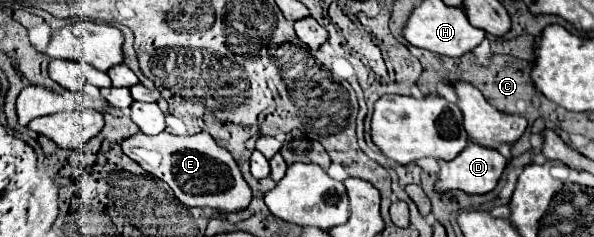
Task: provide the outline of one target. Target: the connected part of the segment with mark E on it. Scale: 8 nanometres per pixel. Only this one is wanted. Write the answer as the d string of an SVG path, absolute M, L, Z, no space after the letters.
M136 133L122 141L122 151L142 165L144 171L168 183L174 195L186 207L212 207L218 211L238 211L248 207L252 199L252 191L248 183L242 179L238 165L234 163L232 155L216 145L216 141L208 133L196 135L172 135L172 133L158 133L158 135L144 135Z

